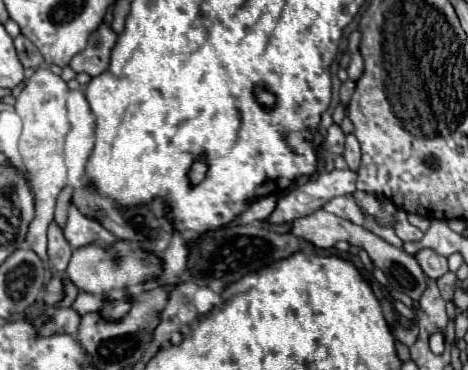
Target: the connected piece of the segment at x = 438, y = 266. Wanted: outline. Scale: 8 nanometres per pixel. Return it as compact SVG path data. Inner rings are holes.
M420 250L416 254L416 260L420 264L420 268L424 270L424 274L432 280L438 280L442 274L448 272L448 260L440 254L436 254L434 250Z

